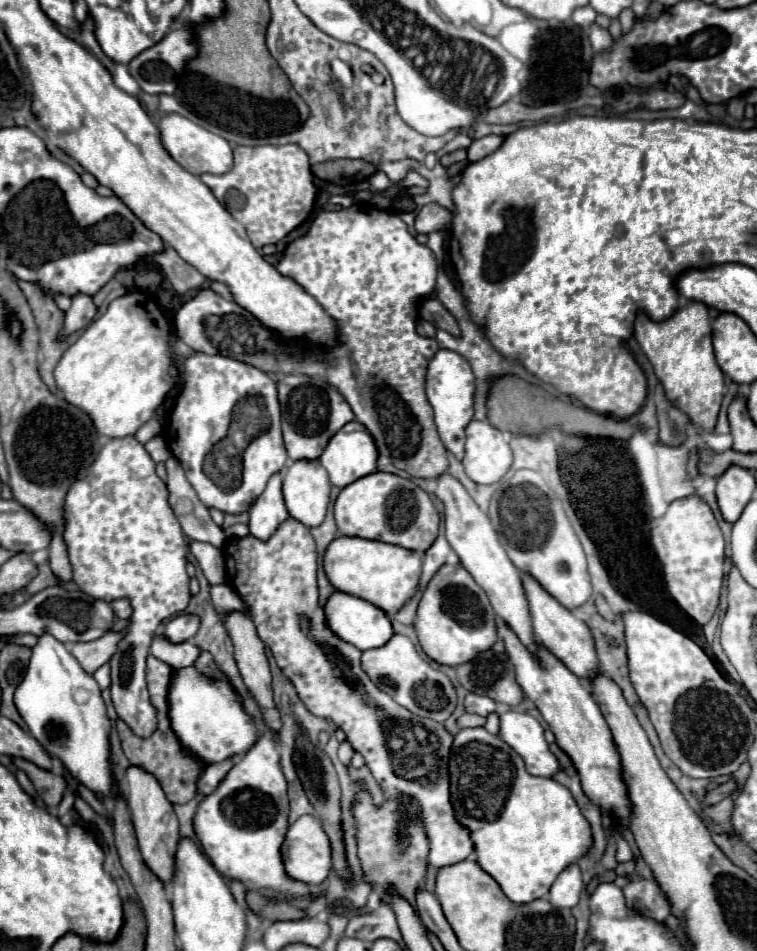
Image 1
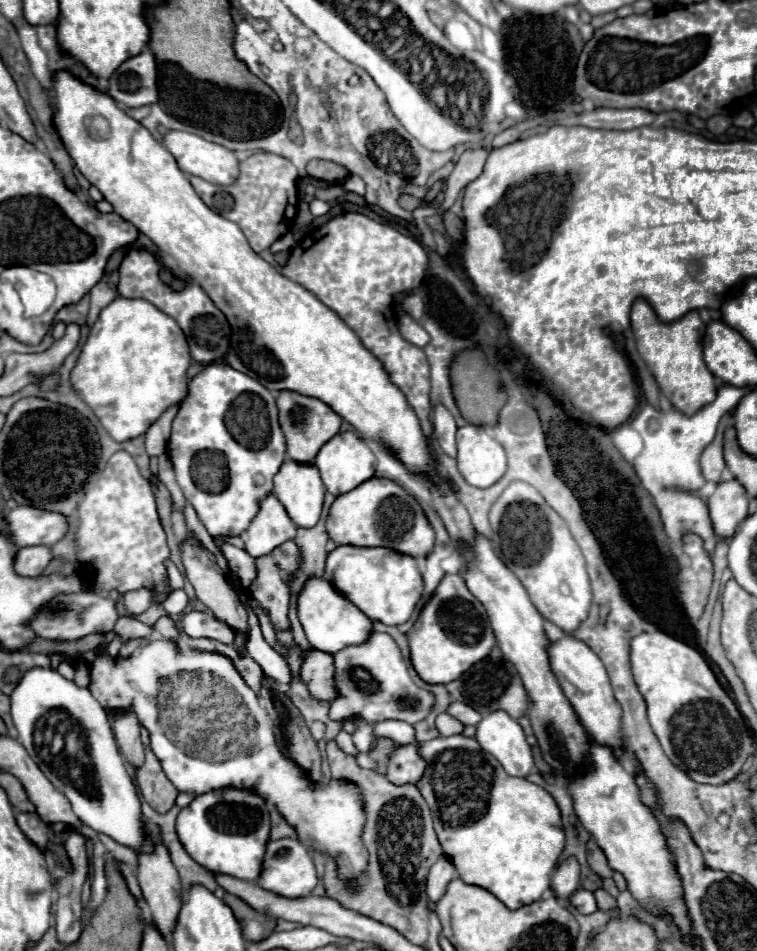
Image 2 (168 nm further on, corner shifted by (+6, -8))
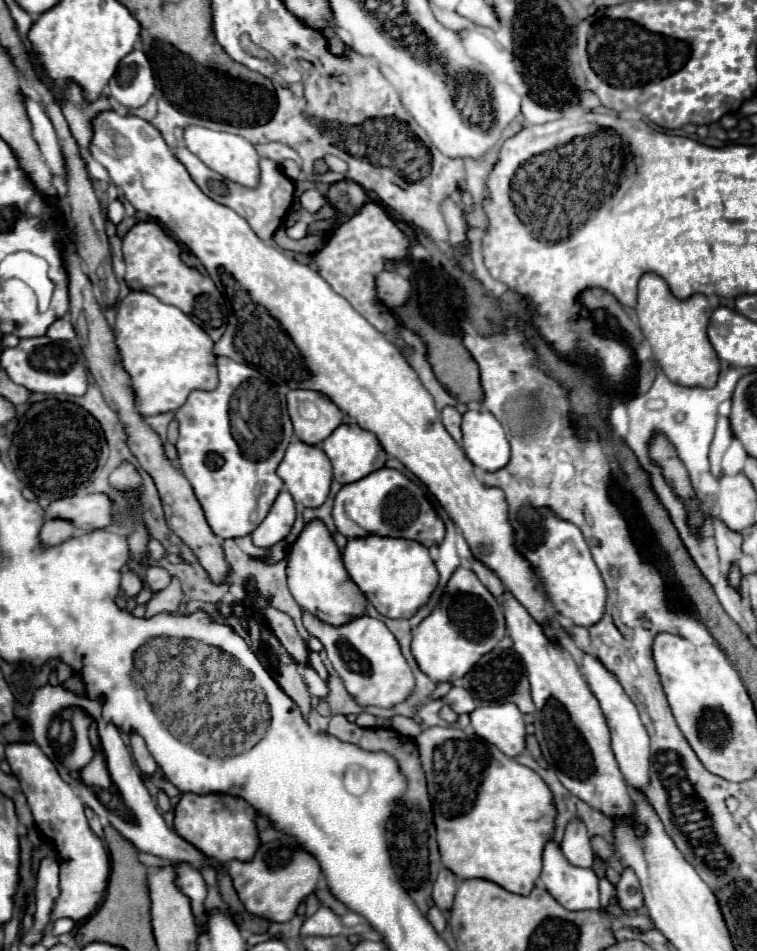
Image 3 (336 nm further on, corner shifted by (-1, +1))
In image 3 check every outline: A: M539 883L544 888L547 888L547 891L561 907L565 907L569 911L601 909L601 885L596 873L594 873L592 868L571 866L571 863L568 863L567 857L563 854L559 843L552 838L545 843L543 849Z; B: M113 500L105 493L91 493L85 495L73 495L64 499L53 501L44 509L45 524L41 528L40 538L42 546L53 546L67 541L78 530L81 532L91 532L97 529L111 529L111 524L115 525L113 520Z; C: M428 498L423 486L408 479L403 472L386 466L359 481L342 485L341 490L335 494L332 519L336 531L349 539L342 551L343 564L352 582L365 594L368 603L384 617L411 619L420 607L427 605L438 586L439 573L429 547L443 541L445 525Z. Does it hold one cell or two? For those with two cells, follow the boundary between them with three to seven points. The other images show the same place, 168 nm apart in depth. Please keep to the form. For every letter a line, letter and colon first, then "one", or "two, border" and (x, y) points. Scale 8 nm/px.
A: one
B: two, border (46, 519), (55, 517), (67, 518), (78, 529)
C: two, border (349, 540), (367, 534), (379, 534), (416, 540), (428, 548)

